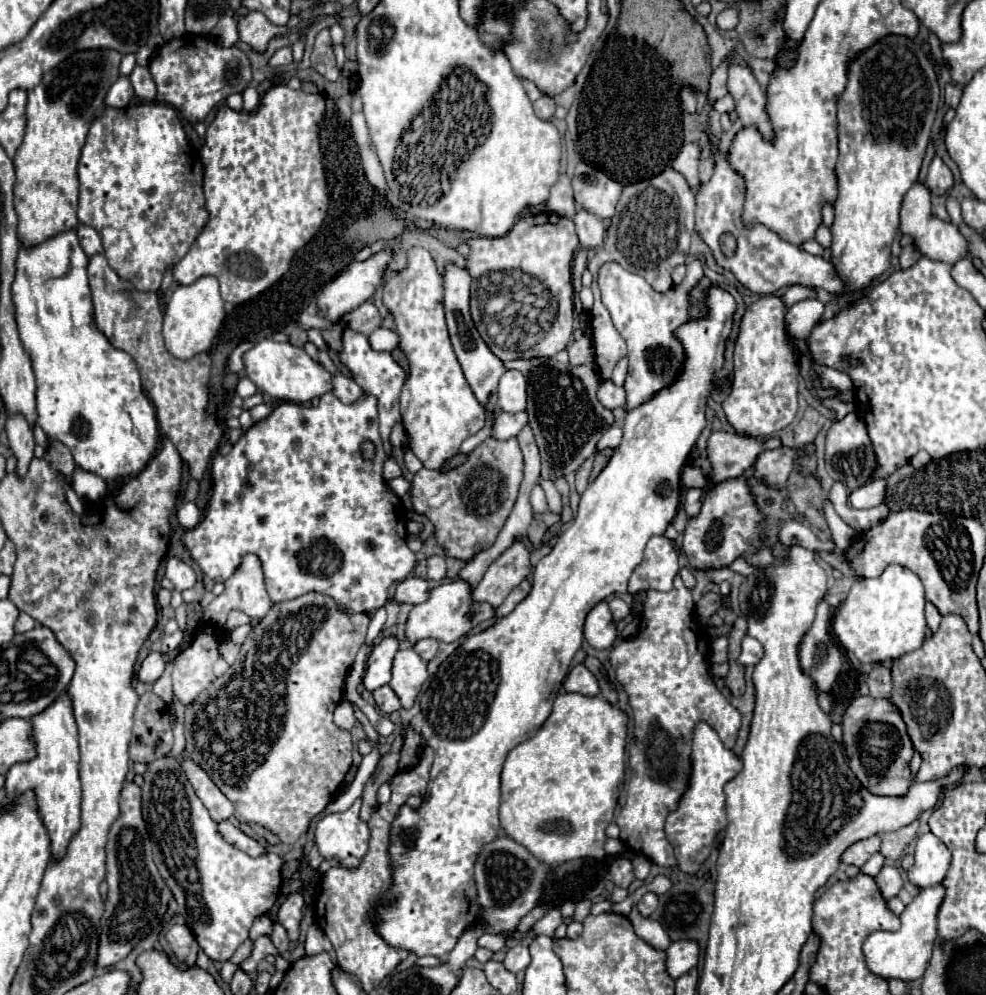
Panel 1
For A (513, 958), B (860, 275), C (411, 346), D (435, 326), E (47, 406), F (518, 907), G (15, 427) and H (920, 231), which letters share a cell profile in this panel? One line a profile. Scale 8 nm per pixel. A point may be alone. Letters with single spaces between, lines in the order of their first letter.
A
B
C D
E
F
G
H

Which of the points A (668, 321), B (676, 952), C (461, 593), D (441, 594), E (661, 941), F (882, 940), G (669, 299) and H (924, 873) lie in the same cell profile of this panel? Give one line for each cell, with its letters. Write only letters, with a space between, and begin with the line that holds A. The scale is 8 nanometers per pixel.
A G
B
C D
E
F
H

